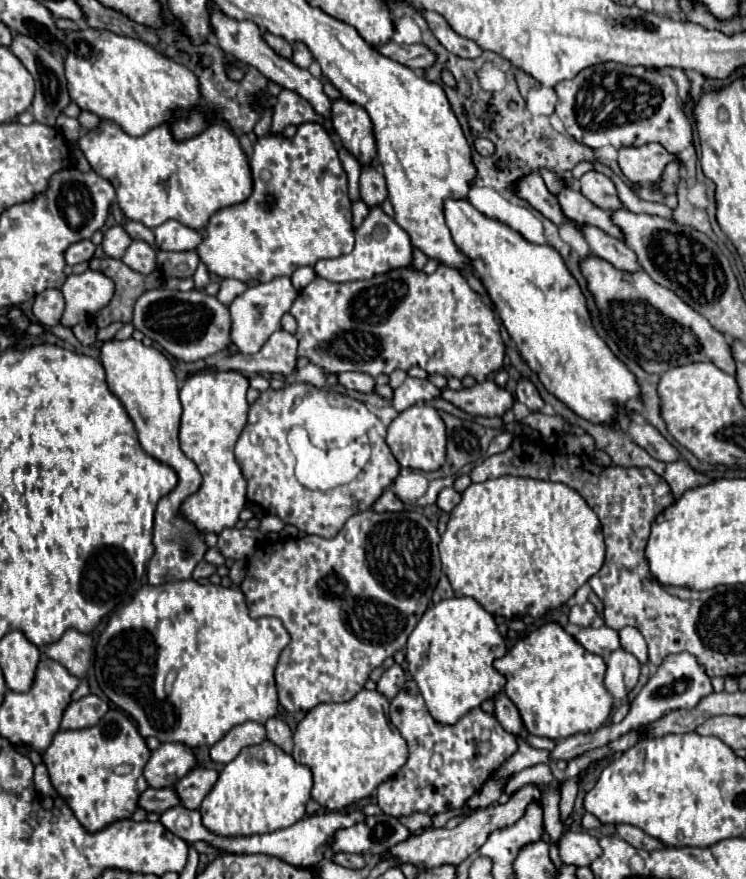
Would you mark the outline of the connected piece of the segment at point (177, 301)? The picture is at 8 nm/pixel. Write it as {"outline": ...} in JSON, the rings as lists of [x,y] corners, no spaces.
{"outline":[[[202,289],[146,291],[136,301],[132,325],[134,325],[134,329],[142,331],[148,339],[158,343],[164,353],[168,353],[174,359],[184,361],[184,363],[208,359],[208,357],[228,349],[228,345],[232,345],[232,339],[230,339],[232,317],[228,313],[228,307],[222,305],[216,297],[206,295]]]}

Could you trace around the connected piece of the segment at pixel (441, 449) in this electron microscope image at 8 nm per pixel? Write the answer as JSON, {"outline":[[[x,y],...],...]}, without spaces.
{"outline":[[[412,405],[402,411],[390,425],[386,435],[386,445],[402,467],[436,471],[446,461],[446,425],[440,413],[430,405]]]}

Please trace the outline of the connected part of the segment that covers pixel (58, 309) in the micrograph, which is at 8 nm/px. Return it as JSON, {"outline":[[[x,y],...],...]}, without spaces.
{"outline":[[[46,289],[34,299],[32,311],[42,325],[54,327],[60,323],[60,317],[64,313],[64,295],[58,289]]]}

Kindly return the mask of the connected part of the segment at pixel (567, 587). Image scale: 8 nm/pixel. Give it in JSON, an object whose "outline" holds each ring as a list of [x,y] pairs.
{"outline":[[[504,475],[484,483],[472,483],[462,501],[452,509],[440,541],[442,571],[458,597],[474,597],[488,613],[506,619],[516,615],[542,617],[566,603],[604,563],[604,537],[598,515],[568,485]]]}

